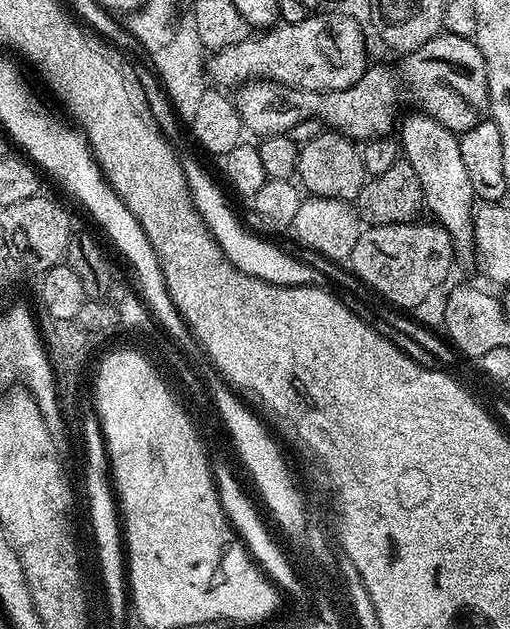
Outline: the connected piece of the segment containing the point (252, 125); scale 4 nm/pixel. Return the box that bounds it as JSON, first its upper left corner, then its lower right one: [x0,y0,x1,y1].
[235,31,489,143]

